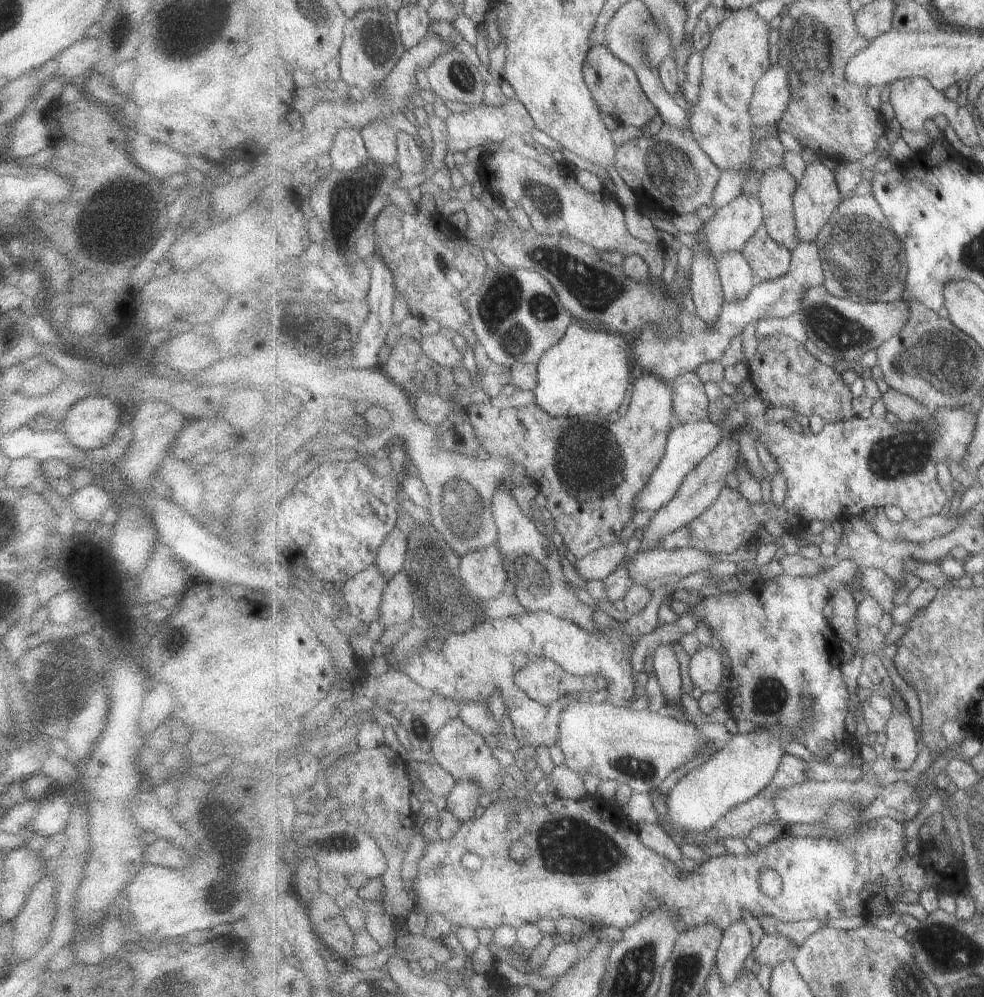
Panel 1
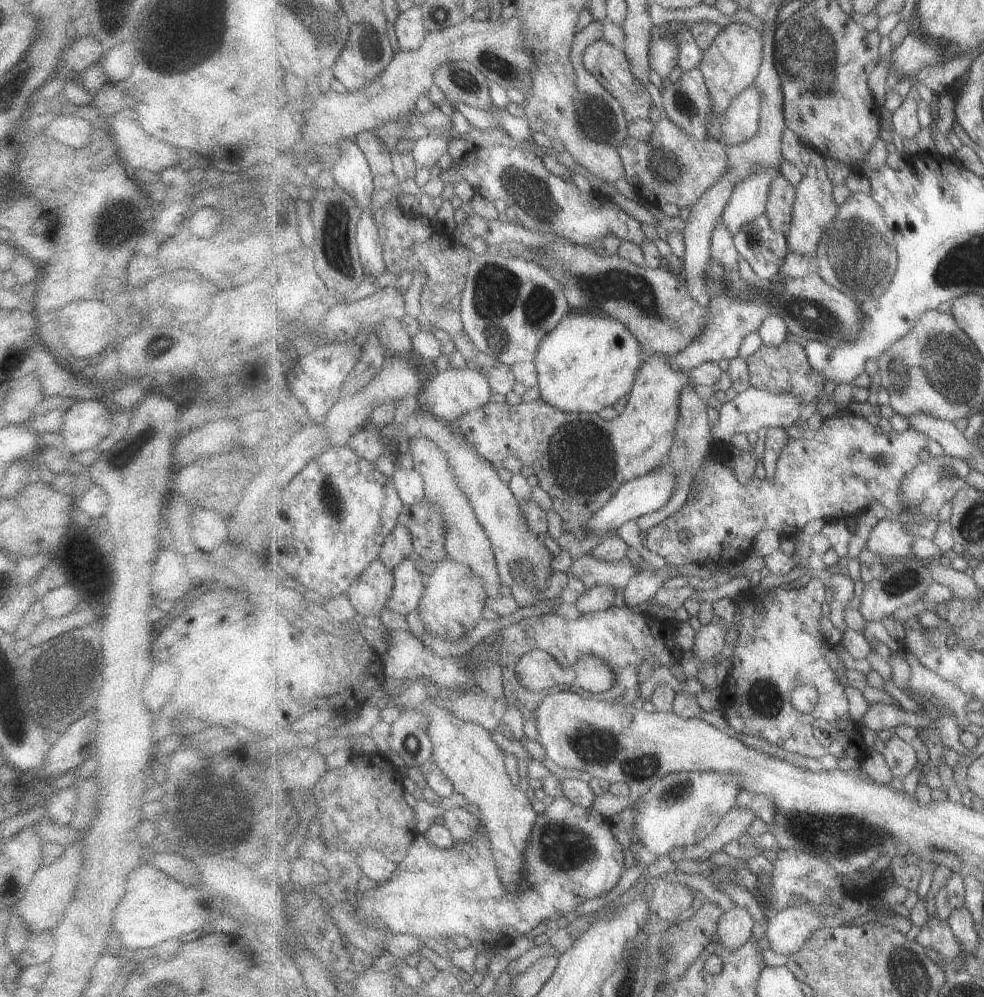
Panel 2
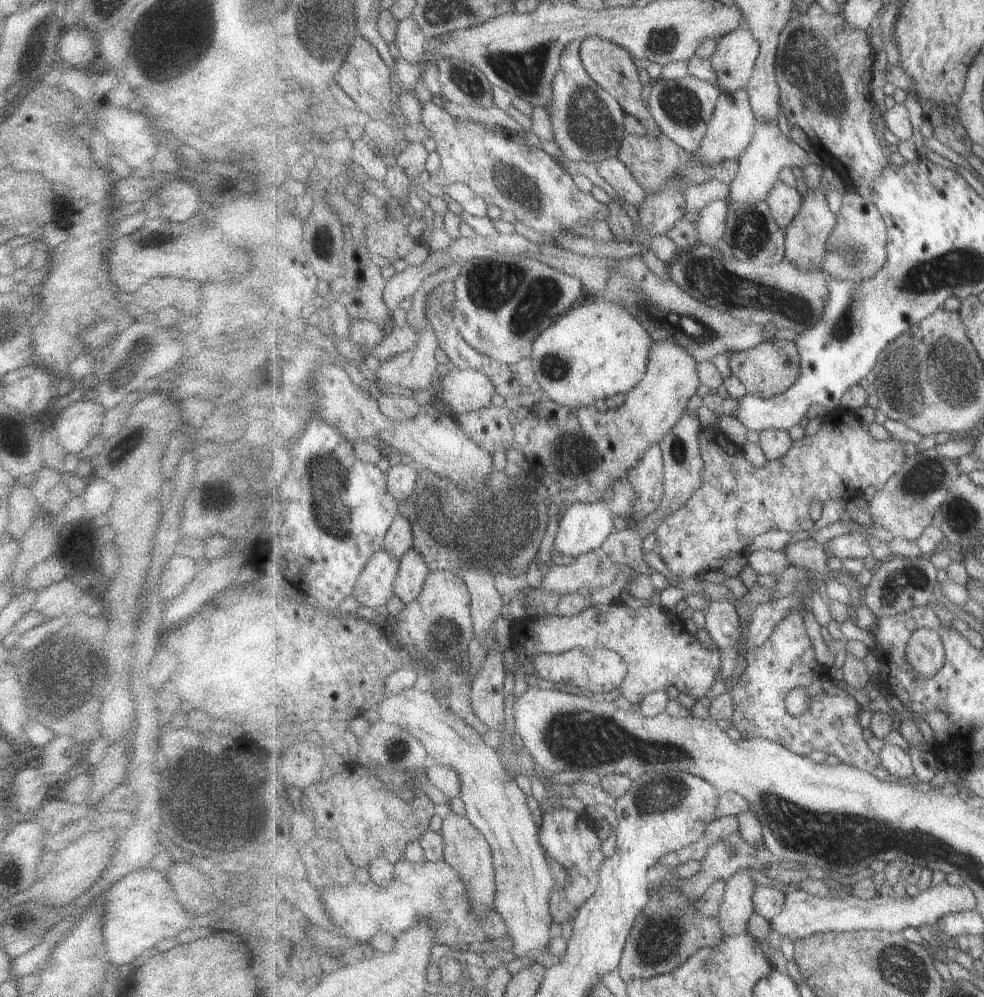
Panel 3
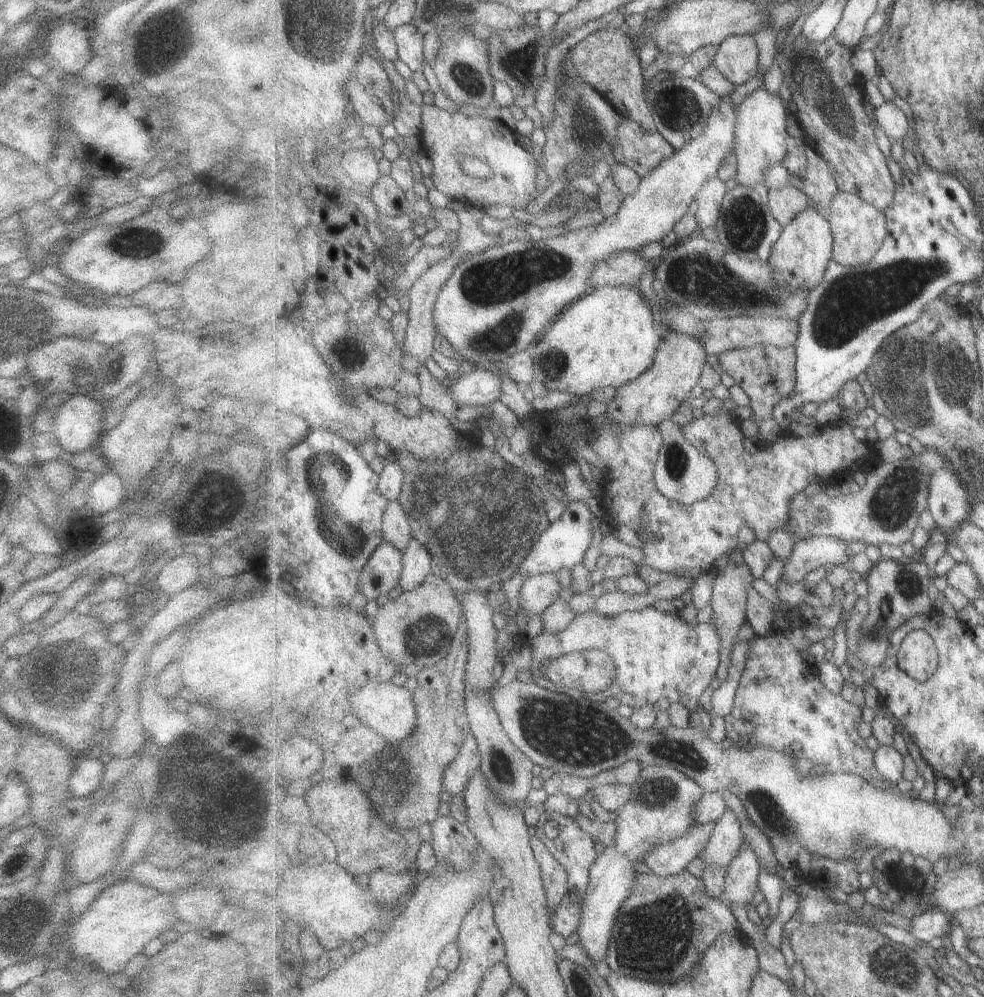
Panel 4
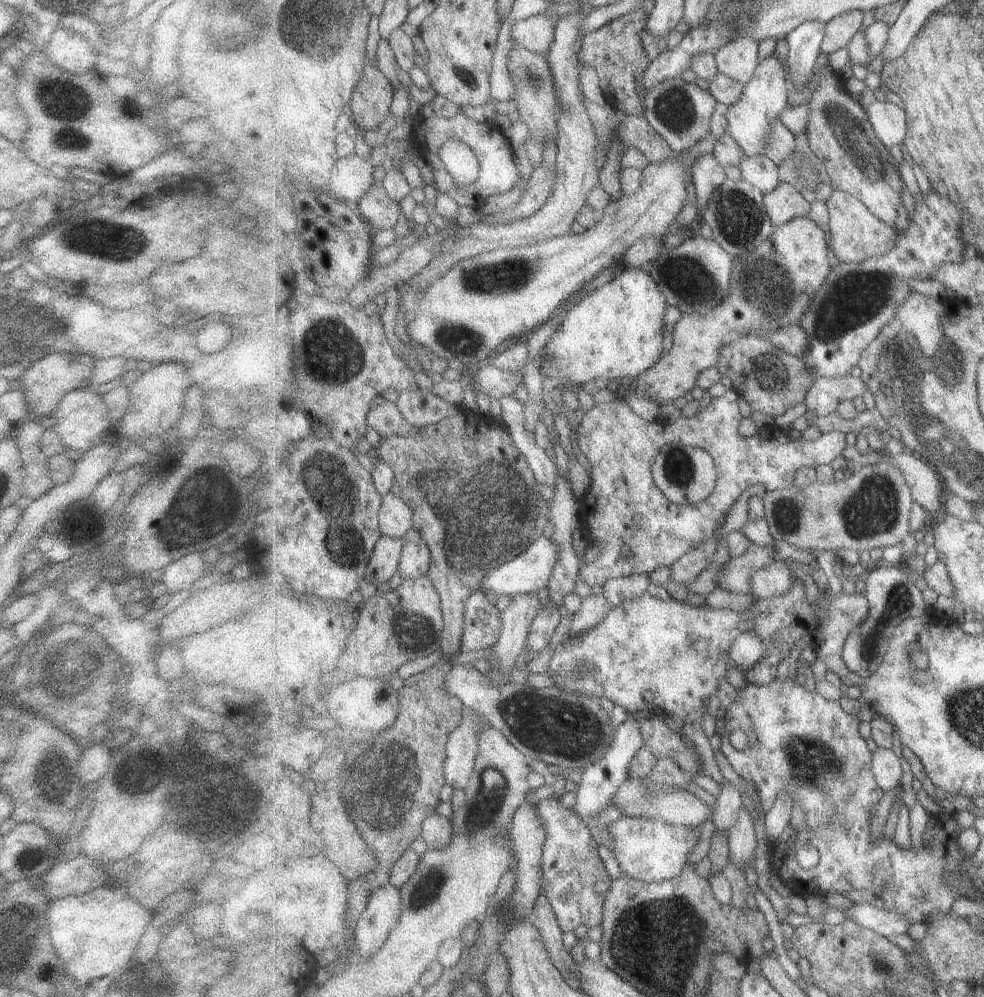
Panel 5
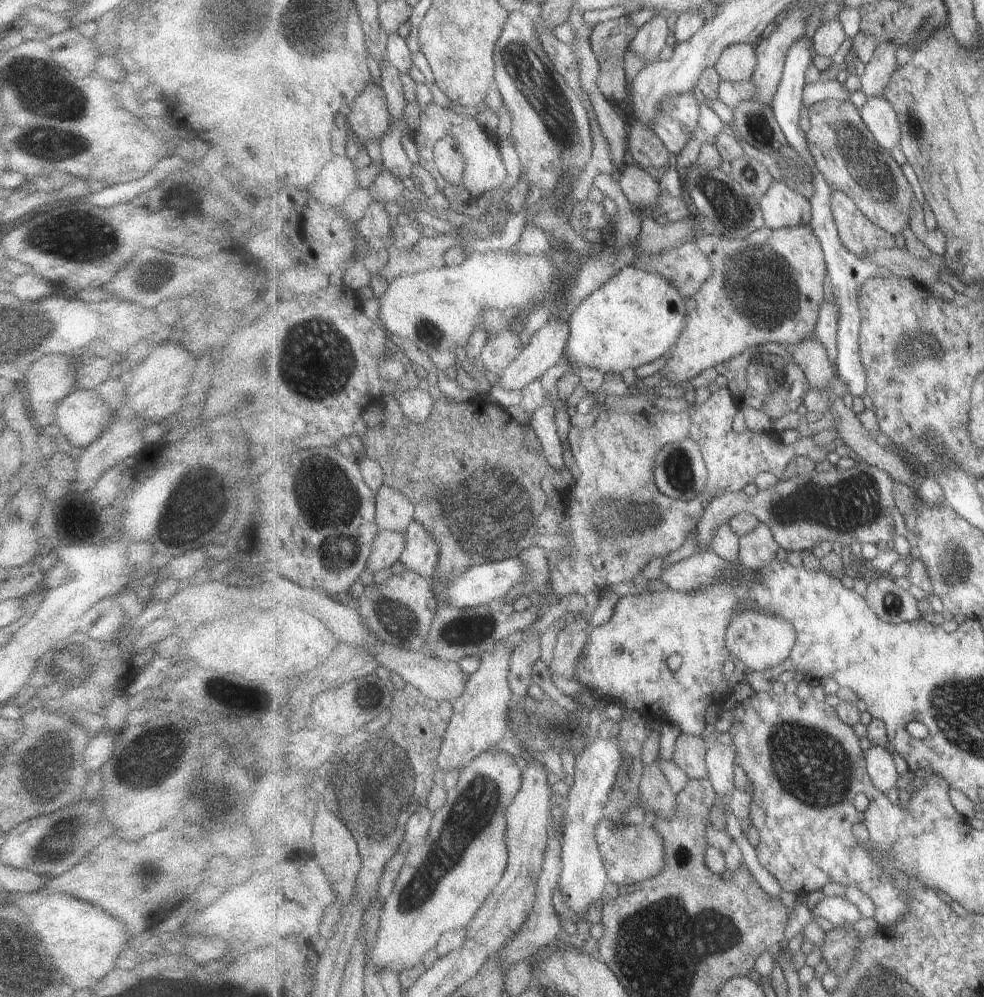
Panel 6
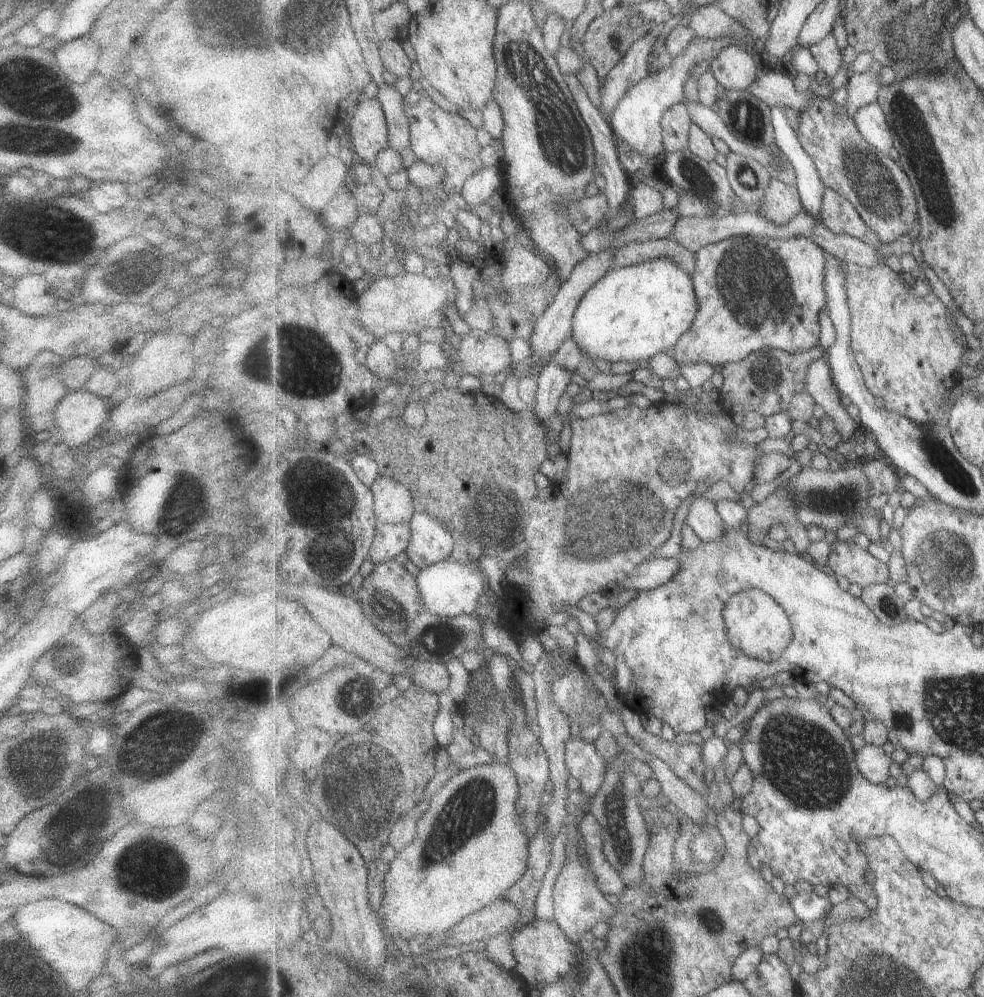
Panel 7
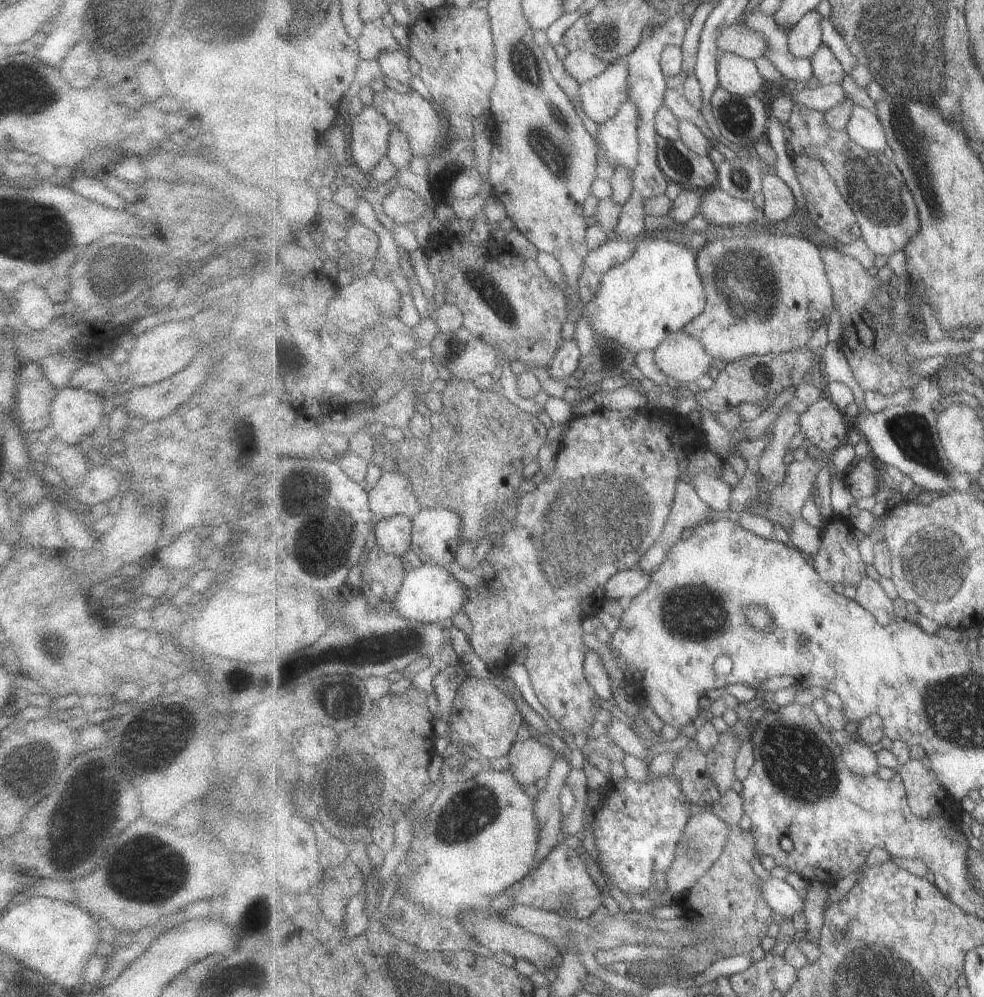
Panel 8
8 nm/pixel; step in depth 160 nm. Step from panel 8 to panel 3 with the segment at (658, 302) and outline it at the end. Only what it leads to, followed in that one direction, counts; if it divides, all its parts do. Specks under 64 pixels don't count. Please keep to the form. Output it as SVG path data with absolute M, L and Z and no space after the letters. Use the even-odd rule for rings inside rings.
M589 296L584 298L579 304L575 305L571 310L568 310L564 315L558 318L553 325L546 327L546 329L535 339L534 349L532 352L532 359L534 362L534 369L536 372L536 381L540 385L540 394L543 397L551 399L553 402L566 406L569 408L583 407L588 408L593 406L597 400L605 401L609 397L614 397L616 394L627 394L631 389L642 381L650 362L650 350L653 342L650 339L649 331L644 324L639 320L625 304L616 303L613 301L604 301L597 296Z

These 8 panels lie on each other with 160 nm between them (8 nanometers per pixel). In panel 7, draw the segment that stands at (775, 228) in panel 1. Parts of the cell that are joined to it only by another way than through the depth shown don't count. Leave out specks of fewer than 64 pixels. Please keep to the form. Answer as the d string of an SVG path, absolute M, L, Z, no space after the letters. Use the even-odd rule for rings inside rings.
M771 179L761 201L757 213L779 226L787 225L804 211L797 184L790 185L779 179Z

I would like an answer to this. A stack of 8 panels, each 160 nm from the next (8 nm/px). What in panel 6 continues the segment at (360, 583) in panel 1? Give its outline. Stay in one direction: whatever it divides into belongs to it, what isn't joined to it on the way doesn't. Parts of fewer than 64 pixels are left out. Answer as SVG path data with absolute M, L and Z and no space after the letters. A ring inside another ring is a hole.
M380 530L378 536L374 538L367 570L372 574L381 572L399 562L406 548L406 540L405 533Z

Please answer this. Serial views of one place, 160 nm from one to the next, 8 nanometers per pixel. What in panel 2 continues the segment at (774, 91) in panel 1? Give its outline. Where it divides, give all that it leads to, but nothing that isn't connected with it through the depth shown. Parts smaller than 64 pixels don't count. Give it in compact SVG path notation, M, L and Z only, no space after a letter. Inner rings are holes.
M751 87L744 90L722 115L719 142L727 148L750 141L760 129L762 118L762 94Z

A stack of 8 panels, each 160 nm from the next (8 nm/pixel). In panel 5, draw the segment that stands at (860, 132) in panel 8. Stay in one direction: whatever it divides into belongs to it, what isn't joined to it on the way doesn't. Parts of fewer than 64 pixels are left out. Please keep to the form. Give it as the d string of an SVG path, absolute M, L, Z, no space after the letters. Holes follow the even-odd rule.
M875 100L866 111L883 144L888 149L895 144L901 146L908 129L906 110L887 100Z

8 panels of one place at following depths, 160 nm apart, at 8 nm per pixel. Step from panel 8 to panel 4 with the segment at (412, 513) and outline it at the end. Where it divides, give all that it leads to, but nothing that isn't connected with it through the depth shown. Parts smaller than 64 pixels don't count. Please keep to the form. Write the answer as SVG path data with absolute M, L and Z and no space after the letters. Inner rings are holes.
M390 501L383 515L382 533L388 543L404 551L414 539L410 518L404 506L397 501Z

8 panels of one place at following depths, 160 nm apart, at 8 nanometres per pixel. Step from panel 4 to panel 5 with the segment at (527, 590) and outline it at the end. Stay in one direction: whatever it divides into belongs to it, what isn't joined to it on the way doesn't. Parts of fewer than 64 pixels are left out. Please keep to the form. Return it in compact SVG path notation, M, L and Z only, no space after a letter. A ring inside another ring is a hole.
M521 593L510 598L503 614L503 634L493 646L491 680L494 685L503 685L503 676L517 665L519 655L527 648L528 636L536 616L541 612L541 599L537 593Z

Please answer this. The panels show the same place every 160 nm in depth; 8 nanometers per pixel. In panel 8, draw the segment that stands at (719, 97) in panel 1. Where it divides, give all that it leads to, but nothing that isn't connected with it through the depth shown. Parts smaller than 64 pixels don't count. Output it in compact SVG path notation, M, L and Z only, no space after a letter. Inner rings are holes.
M723 53L718 64L719 85L735 96L753 96L767 86L753 60L739 54Z

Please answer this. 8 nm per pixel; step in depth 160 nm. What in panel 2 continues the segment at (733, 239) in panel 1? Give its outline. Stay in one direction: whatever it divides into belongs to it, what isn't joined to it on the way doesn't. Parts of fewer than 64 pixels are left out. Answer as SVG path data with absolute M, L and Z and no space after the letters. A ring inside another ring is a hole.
M756 167L733 191L722 214L722 223L735 236L743 226L750 225L757 217L766 214L770 186L779 176L779 169Z

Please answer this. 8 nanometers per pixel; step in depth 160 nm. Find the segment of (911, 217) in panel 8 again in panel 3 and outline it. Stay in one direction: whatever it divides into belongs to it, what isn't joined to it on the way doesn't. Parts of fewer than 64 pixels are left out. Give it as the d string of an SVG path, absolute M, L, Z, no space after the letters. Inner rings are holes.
M815 3L814 5L809 6L805 12L793 16L788 22L788 25L783 29L782 36L780 37L780 45L778 53L776 54L776 77L778 78L780 86L780 98L781 104L783 104L782 110L787 110L787 108L789 108L795 118L796 126L807 134L807 138L809 138L809 141L811 142L813 154L821 156L823 162L825 162L825 164L827 164L828 167L830 167L831 170L843 180L844 192L855 192L864 197L871 197L874 182L878 180L879 174L890 165L890 162L887 162L887 156L885 156L887 149L885 148L884 141L877 136L872 119L874 103L872 101L873 98L871 97L871 80L873 80L873 62L875 62L874 57L876 52L873 50L873 46L871 46L871 40L869 40L869 37L870 35L867 34L865 29L861 30L853 28L846 21L846 18L842 13L839 13L838 15L829 13L827 10L823 10L818 3Z

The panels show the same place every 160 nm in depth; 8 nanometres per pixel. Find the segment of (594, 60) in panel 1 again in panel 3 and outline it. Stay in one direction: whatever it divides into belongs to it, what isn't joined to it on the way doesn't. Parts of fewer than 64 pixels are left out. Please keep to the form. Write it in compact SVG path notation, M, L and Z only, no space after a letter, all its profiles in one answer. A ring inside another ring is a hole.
M589 37L584 39L580 48L580 57L591 75L591 78L605 90L608 90L623 107L627 114L633 115L647 130L647 134L657 136L662 133L661 127L655 120L651 111L647 110L641 92L643 92L643 84L639 78L639 70L633 62L633 55L626 48L601 37Z

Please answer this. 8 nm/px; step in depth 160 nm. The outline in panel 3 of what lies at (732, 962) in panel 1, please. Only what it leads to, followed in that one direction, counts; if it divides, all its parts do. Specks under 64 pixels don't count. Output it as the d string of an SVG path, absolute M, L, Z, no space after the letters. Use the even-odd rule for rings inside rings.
M741 869L728 877L719 914L725 936L742 935L748 932L748 922L756 913L752 899L756 886L749 869Z

